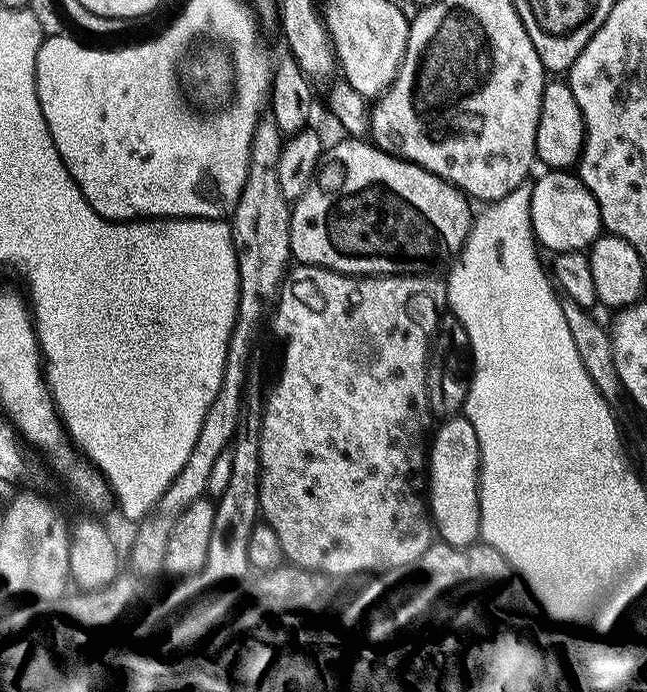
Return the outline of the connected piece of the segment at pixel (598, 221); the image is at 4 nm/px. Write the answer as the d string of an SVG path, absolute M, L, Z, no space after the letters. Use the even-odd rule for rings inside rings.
M552 170L547 174L549 176L542 177L532 188L532 226L539 247L544 250L549 248L550 251L554 252L553 254L584 252L591 249L605 231L604 219L600 213L598 202L592 197L592 191L585 188L575 175L567 176L569 174L567 171Z

